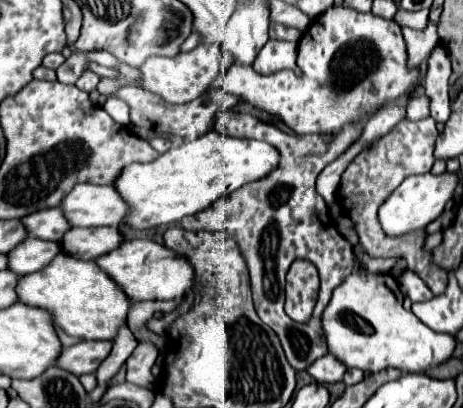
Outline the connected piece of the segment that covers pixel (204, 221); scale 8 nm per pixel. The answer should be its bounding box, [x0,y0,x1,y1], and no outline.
[180,112,362,370]

